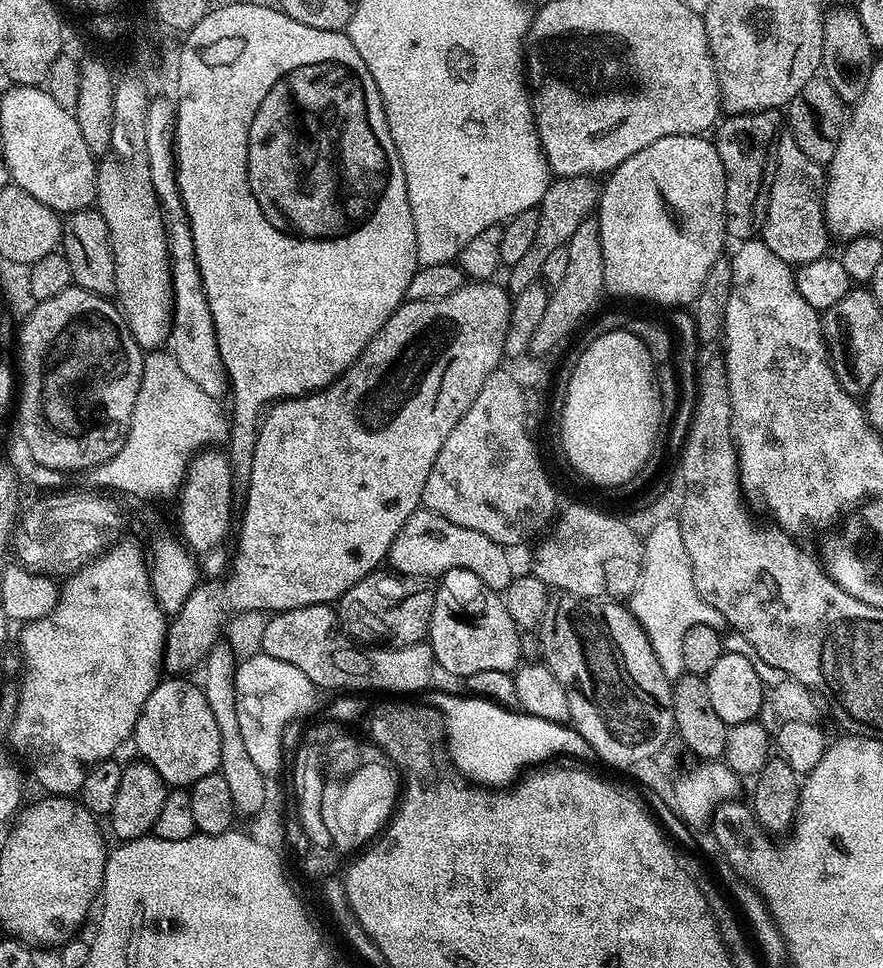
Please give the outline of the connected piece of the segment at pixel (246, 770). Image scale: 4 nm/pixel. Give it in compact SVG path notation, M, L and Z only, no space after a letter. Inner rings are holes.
M218 638L207 652L202 669L204 678L200 680L206 700L213 711L214 722L217 723L219 734L219 771L226 779L230 791L233 811L240 817L251 818L268 802L266 796L267 779L261 774L250 754L247 753L246 742L243 741L242 730L239 729L237 712L237 674L238 661L226 638Z

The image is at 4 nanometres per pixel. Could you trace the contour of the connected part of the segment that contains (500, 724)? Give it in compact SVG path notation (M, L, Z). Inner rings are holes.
M429 691L427 703L437 713L453 712L453 720L443 721L447 736L446 747L450 759L463 775L478 778L484 784L497 783L496 768L528 768L531 764L540 764L551 756L573 756L573 761L596 760L596 751L582 738L582 734L568 724L546 722L546 718L527 716L519 710L509 710L483 698L459 700L456 696L447 696L444 692Z

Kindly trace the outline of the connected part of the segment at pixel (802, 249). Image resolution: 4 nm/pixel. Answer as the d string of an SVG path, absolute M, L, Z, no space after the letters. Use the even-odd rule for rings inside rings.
M781 131L774 141L774 167L766 188L768 205L764 208L762 239L766 246L770 246L770 250L774 250L774 254L778 254L778 258L790 265L799 266L825 255L825 233L822 231L825 179L825 169L802 154L802 146L794 142L791 131Z

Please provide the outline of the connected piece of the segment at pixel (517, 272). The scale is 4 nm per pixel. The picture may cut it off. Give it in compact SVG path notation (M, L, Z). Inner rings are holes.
M591 175L583 176L564 176L553 179L546 190L546 194L543 195L542 202L537 205L538 211L538 229L534 235L532 244L528 251L524 252L523 258L509 267L508 272L513 276L516 276L516 284L520 284L520 280L524 280L526 286L535 283L544 271L546 259L550 254L559 251L562 247L567 245L569 238L577 230L578 226L582 224L584 220L589 219L595 208L599 205L599 185L595 184L595 180Z

